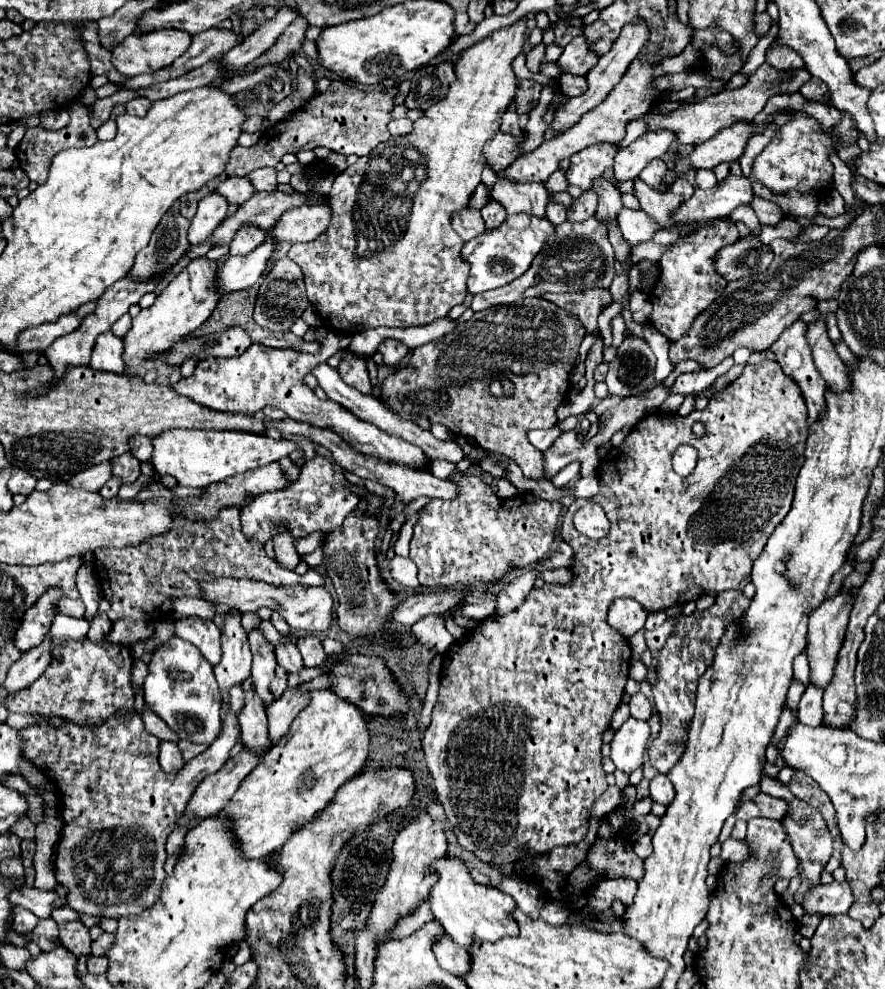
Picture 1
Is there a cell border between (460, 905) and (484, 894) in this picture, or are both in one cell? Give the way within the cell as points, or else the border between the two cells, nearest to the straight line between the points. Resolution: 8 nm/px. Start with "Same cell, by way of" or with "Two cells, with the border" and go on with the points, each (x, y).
Same cell, by way of (472, 904)

